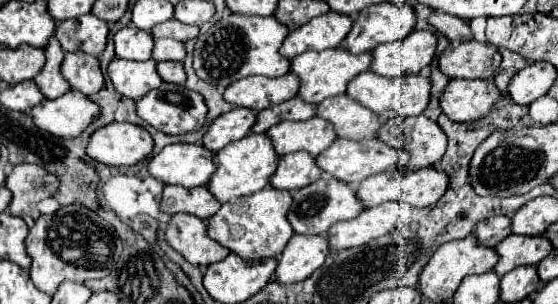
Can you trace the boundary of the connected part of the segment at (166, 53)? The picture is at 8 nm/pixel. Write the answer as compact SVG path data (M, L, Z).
M160 38L160 40L156 40L152 58L156 62L160 62L160 60L184 60L186 58L184 42L178 42L172 38Z

